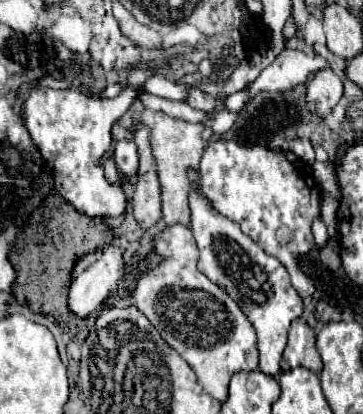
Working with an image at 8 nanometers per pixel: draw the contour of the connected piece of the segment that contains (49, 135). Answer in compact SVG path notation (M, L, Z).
M132 69L126 89L114 99L90 99L74 89L36 87L28 91L30 99L22 105L22 123L46 161L46 167L54 175L60 195L84 215L120 217L126 209L126 195L122 187L114 187L106 181L100 159L110 149L112 123L128 111L138 93L136 87L142 85L152 73L154 69Z

